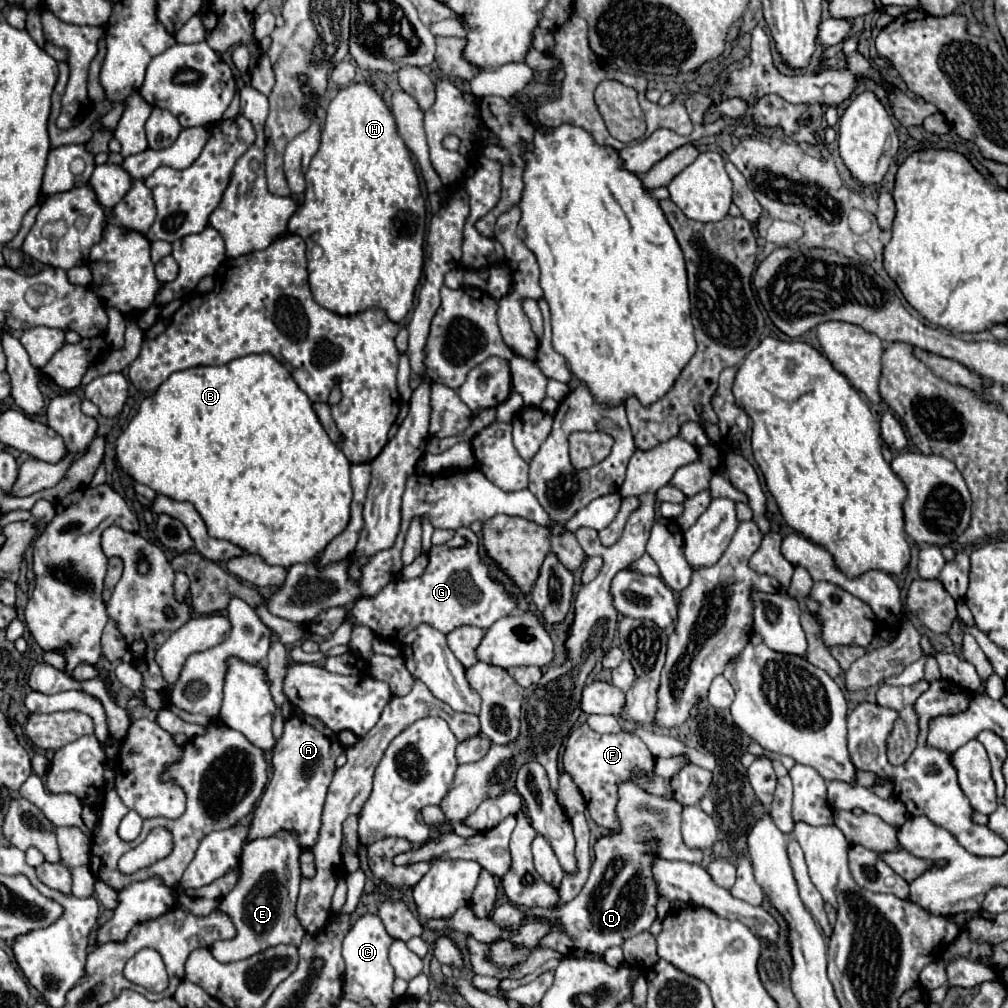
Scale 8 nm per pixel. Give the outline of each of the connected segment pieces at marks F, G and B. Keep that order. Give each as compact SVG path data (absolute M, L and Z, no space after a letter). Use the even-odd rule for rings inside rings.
M582 723L576 727L566 741L564 755L562 755L562 769L572 775L572 781L580 787L582 797L586 799L586 809L590 817L602 825L604 829L616 829L616 803L618 803L618 783L632 777L632 771L644 771L650 775L650 779L642 779L640 785L650 791L652 795L666 795L672 797L670 783L652 771L654 757L644 745L644 741L628 731L620 731L618 735L600 735L588 727L588 723Z
M460 527L448 543L432 547L430 551L430 565L422 577L410 581L396 579L376 597L358 599L348 613L348 619L354 619L354 627L366 625L378 639L400 643L400 639L414 631L420 623L428 623L442 633L450 633L458 625L488 629L494 621L516 609L512 593L488 575L488 565L480 559L480 541L472 529Z
M252 353L246 357L232 359L226 365L220 367L192 367L186 371L172 373L154 395L146 397L140 403L138 413L130 421L128 429L118 437L116 441L116 457L122 469L132 475L138 483L152 487L158 495L166 495L176 501L188 501L196 507L196 511L202 515L208 535L216 539L226 539L230 543L236 543L248 553L260 555L266 563L290 567L294 563L308 563L316 559L324 547L344 531L350 519L350 501L352 501L352 487L350 487L350 463L346 455L336 447L336 443L330 441L326 435L310 397L298 387L298 383L292 379L292 375L284 369L284 365L270 353Z

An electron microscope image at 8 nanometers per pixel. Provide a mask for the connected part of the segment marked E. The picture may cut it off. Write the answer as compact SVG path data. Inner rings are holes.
M278 831L272 837L252 839L244 845L240 861L240 879L236 887L220 901L220 911L228 913L236 925L236 937L230 941L216 941L210 951L220 963L240 961L256 955L272 945L290 943L300 945L304 929L294 915L300 887L300 847L294 831Z

